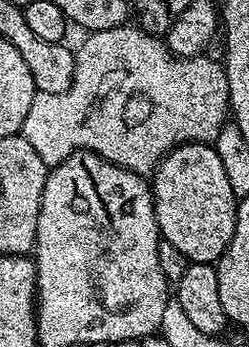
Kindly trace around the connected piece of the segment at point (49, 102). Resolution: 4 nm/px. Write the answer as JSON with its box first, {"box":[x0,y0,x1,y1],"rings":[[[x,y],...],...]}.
{"box":[19,25,231,177],"rings":[[[136,25],[94,31],[84,37],[81,48],[75,51],[77,60],[71,89],[63,93],[37,91],[31,109],[27,109],[27,117],[23,117],[19,133],[43,157],[46,167],[58,167],[77,151],[90,151],[145,177],[156,171],[162,159],[182,143],[216,144],[231,115],[229,86],[220,62],[212,63],[208,54],[181,59],[169,52],[164,38],[149,35]]]}

